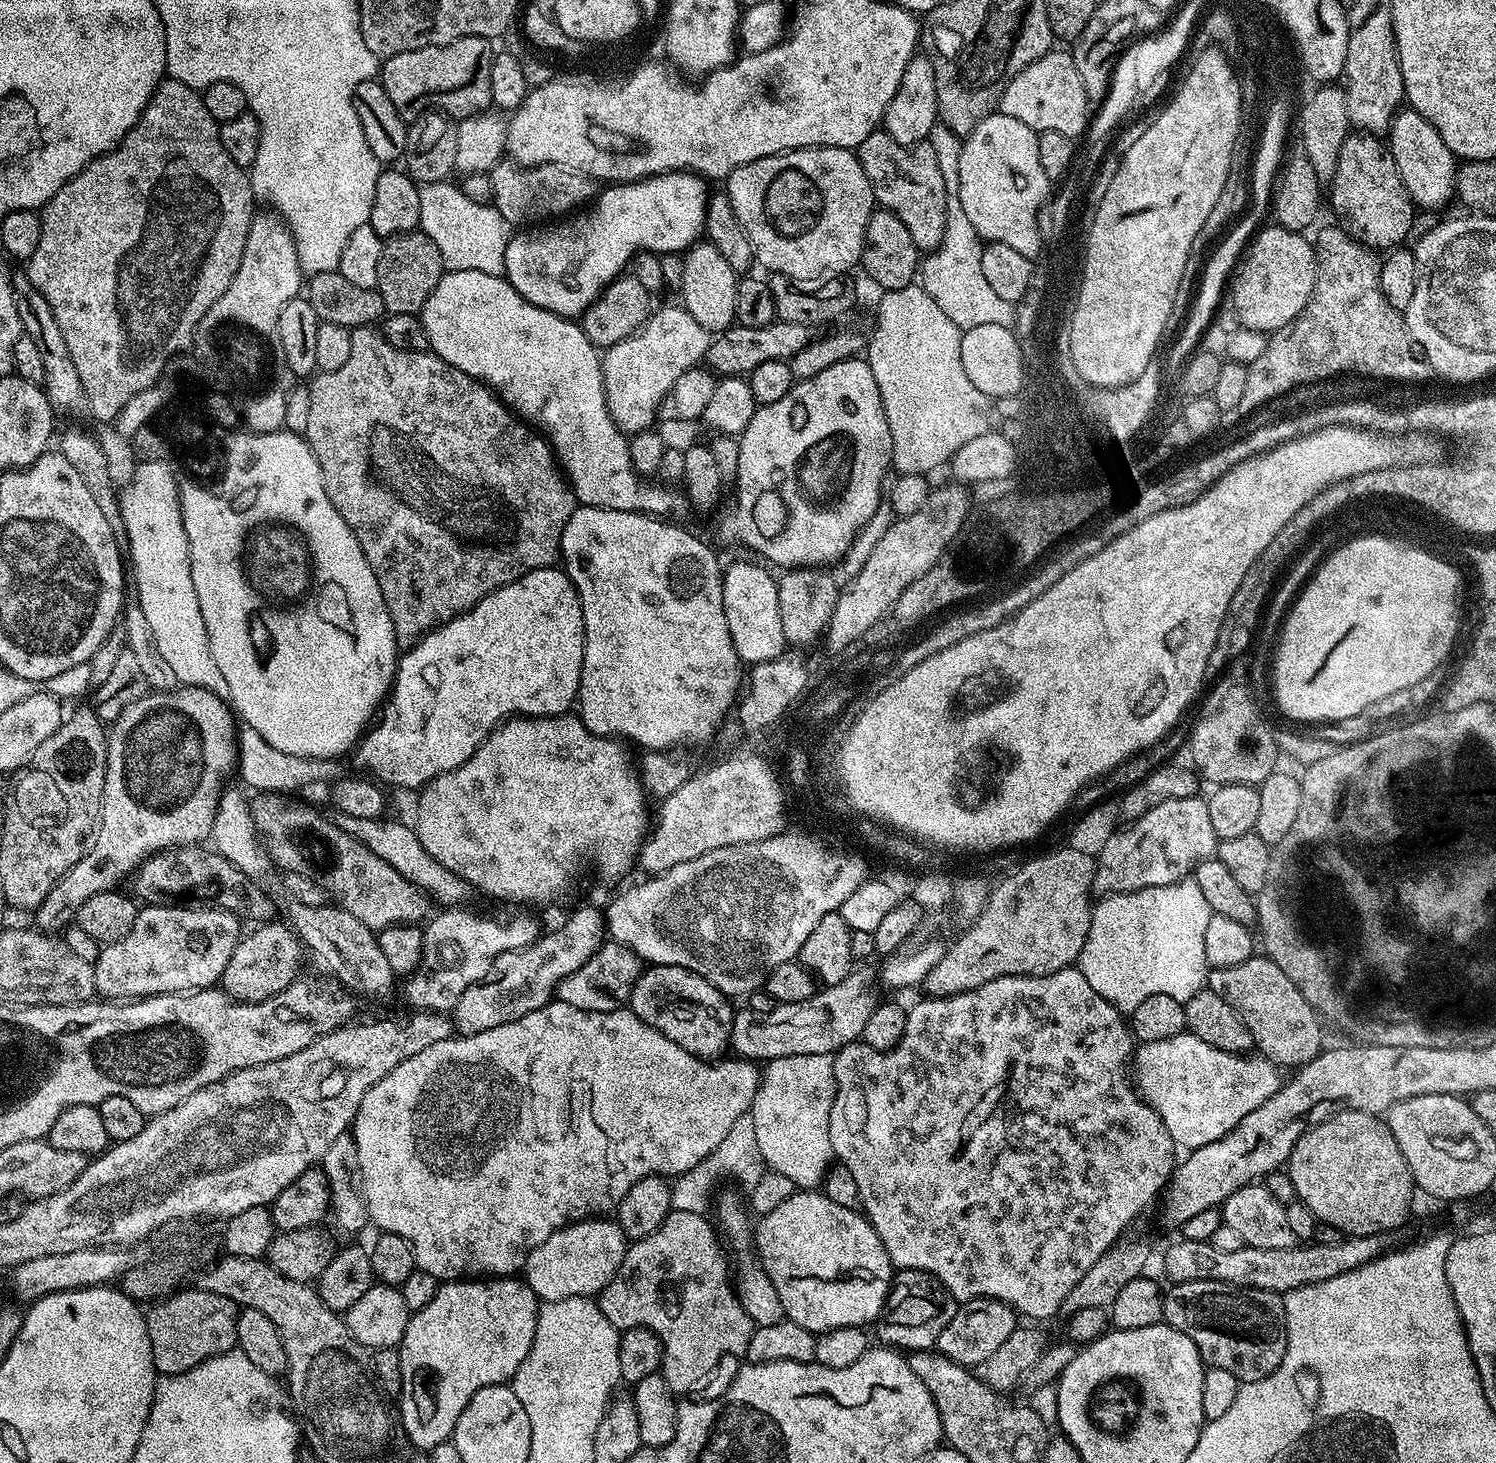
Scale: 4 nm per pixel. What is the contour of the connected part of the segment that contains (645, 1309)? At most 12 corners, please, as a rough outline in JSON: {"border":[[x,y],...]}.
{"border":[[672,1211],[598,1293],[673,1394],[754,1325],[707,1215]]}

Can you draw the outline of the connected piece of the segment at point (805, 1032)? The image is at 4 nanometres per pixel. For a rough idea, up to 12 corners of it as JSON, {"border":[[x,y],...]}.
{"border":[[853,970],[806,1002],[732,1017],[737,1057],[833,1055],[878,1000]]}

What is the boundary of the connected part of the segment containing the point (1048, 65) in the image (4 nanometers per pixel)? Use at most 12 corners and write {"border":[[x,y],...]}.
{"border":[[1047,52],[1006,86],[998,108],[1037,134],[1083,137],[1078,66]]}

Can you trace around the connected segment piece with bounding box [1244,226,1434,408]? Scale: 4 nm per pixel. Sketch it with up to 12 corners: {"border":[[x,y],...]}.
{"border":[[1314,236],[1300,315],[1248,367],[1244,404],[1343,372],[1428,380],[1381,257]]}

